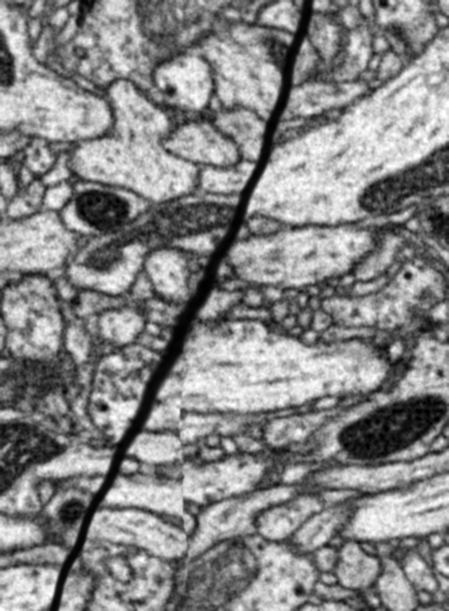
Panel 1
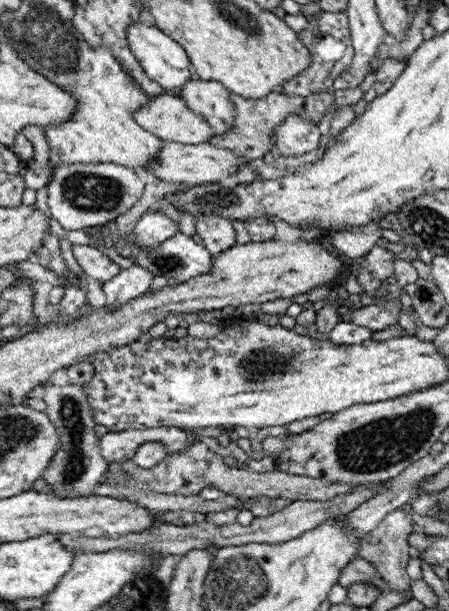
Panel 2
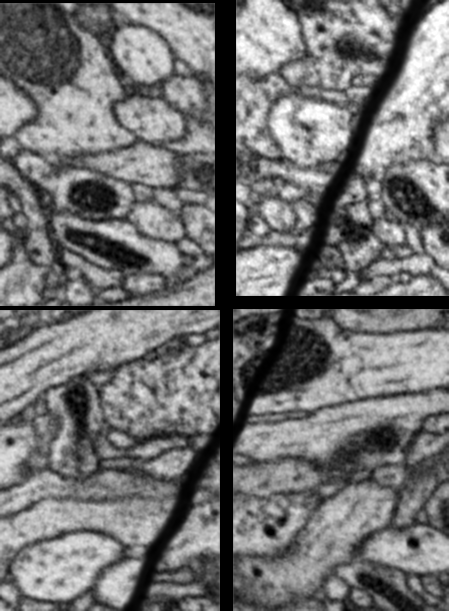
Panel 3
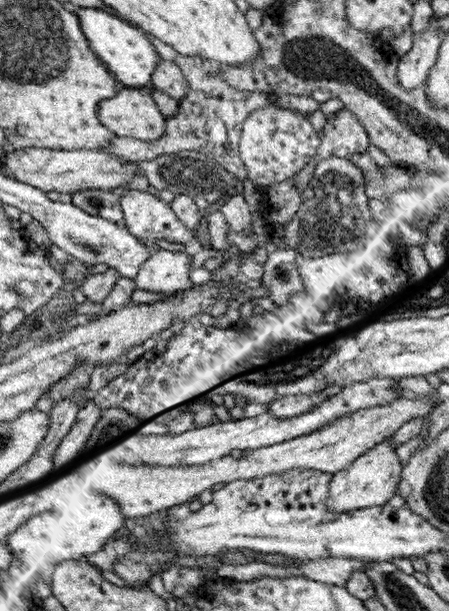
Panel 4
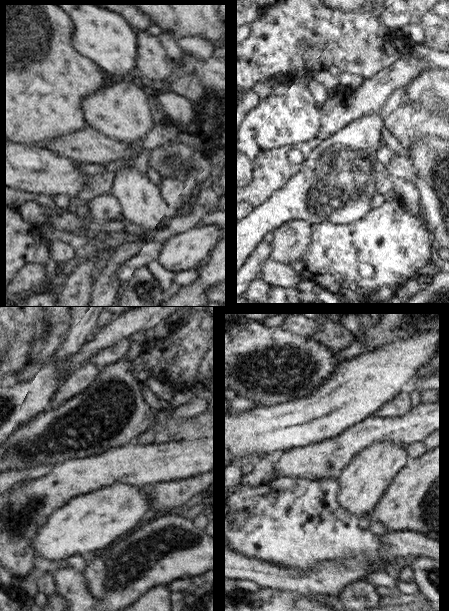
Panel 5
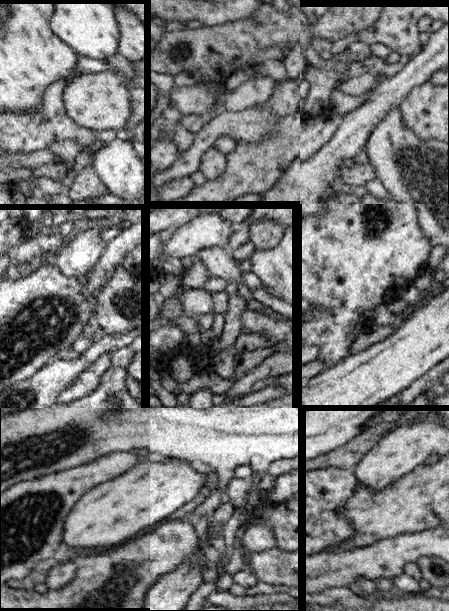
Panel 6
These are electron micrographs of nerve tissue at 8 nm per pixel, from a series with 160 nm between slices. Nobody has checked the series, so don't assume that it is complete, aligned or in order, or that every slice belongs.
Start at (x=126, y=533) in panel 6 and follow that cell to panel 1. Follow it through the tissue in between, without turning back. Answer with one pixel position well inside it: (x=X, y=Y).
(x=22, y=591)

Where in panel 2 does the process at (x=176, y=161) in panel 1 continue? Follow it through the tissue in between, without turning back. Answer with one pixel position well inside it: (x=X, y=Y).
(x=102, y=131)

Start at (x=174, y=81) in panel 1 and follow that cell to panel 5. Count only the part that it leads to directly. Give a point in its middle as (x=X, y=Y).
(x=102, y=35)

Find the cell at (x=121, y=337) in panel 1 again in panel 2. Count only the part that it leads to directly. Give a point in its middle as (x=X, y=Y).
(x=132, y=282)

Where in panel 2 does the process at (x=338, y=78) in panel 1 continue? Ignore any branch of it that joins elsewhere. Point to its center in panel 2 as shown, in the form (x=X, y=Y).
(x=366, y=31)

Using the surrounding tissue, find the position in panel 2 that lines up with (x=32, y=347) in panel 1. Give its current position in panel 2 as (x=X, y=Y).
(x=25, y=334)

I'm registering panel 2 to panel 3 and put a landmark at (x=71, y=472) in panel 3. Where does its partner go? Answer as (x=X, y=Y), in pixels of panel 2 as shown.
(x=64, y=463)

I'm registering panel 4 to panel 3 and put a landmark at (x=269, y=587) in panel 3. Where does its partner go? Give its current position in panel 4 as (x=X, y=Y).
(x=274, y=576)

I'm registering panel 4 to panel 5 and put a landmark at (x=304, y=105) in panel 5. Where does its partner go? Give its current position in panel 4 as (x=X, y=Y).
(x=288, y=129)

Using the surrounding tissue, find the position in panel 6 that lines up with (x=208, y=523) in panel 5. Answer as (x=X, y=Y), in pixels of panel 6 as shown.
(x=214, y=528)

